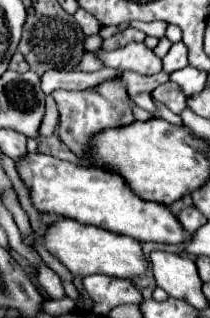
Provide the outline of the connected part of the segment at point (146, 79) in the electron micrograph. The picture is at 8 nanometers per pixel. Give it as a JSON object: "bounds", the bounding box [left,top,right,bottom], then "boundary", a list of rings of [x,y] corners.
{"bounds":[121,70,169,96],"boundary":[[[125,70],[125,72],[121,74],[121,80],[125,82],[129,96],[135,96],[135,94],[139,94],[139,92],[147,92],[147,94],[149,94],[149,92],[155,90],[159,84],[167,82],[167,80],[169,80],[169,74],[167,74],[167,72],[159,72],[159,74],[155,74],[155,76],[141,76],[141,74],[135,74],[135,72],[131,72],[131,70]]]}

